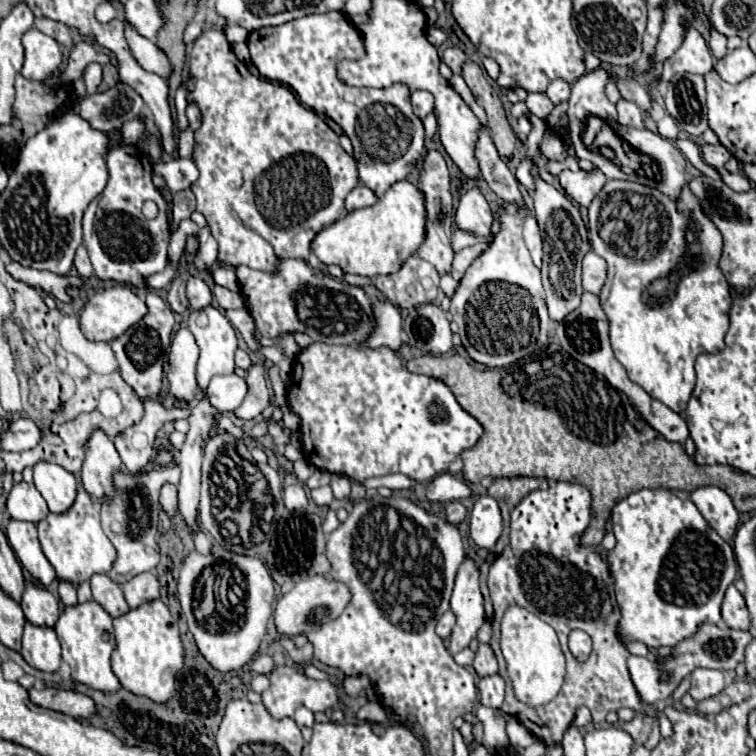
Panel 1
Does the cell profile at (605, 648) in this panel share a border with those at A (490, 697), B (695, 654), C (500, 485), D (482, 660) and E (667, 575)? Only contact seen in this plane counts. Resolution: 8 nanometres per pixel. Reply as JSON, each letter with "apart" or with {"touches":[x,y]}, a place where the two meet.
{"A":{"touches":[504,688]},"B":{"touches":[633,682]},"C":{"touches":[529,492]},"D":{"touches":[495,655]},"E":{"touches":[615,598]}}

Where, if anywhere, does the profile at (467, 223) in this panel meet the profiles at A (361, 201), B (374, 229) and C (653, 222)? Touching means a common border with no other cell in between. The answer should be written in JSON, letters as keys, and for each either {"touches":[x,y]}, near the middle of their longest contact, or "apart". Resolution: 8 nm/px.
{"A":"apart","B":"apart","C":"apart"}

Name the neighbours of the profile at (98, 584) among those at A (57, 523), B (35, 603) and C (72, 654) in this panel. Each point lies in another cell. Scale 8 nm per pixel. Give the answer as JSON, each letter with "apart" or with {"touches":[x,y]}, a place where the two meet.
{"A":{"touches":[97,574]},"B":"apart","C":{"touches":[103,608]}}

